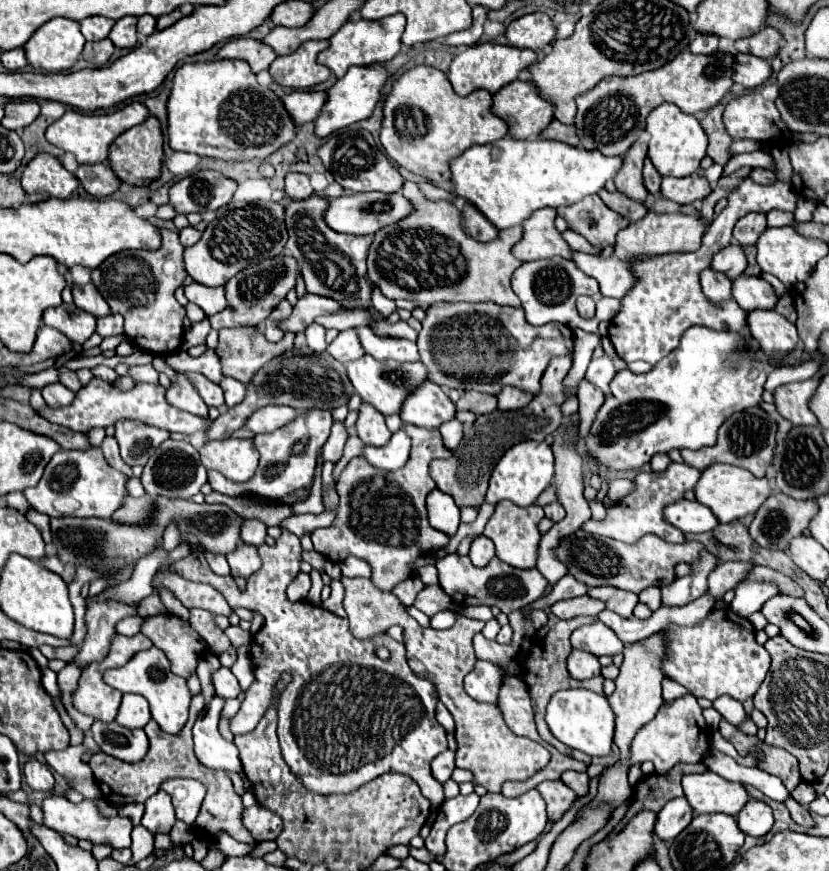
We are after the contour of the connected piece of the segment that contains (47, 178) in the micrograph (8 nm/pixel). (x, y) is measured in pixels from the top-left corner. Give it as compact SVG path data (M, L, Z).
M38 154L38 158L24 168L22 188L26 190L30 204L38 204L48 198L70 198L78 188L78 180L60 164L58 158L50 154Z

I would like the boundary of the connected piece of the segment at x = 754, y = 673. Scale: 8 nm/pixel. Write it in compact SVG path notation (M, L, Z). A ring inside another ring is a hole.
M730 608L712 610L696 626L668 624L666 654L662 658L662 674L690 690L696 698L716 700L722 694L744 702L754 696L770 668L770 654L756 642L754 626L748 618L734 614Z

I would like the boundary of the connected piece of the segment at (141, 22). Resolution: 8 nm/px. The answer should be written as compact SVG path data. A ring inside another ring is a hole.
M148 14L138 18L138 32L144 36L150 36L156 30L156 18L150 18Z

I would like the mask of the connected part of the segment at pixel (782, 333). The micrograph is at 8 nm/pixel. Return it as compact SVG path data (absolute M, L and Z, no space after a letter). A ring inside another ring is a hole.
M754 310L748 314L748 330L770 358L784 358L798 348L798 332L792 322L776 310Z

